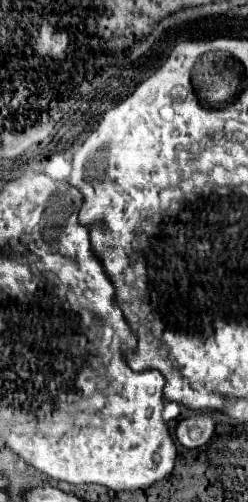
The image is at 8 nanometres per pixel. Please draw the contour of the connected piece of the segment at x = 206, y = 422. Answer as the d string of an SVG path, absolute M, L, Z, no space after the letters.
M192 413L190 417L182 419L176 427L176 437L178 441L188 447L188 449L194 449L194 447L200 447L204 445L212 433L214 433L214 417L210 413Z

